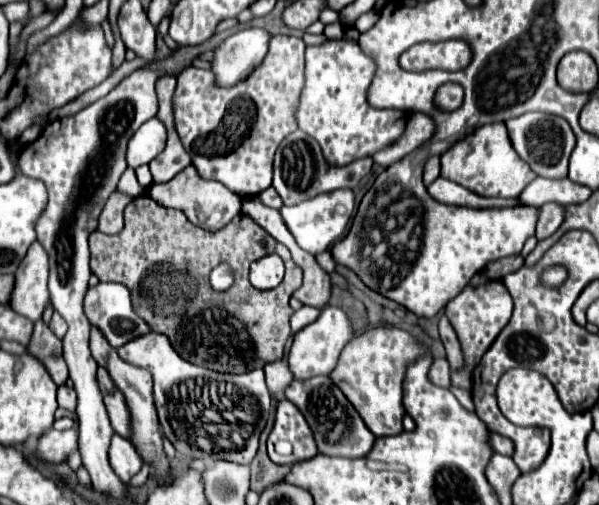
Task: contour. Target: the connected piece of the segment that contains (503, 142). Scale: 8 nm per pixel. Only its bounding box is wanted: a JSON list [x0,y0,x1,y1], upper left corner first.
[442,122,536,198]

